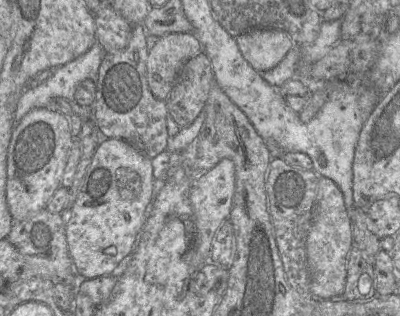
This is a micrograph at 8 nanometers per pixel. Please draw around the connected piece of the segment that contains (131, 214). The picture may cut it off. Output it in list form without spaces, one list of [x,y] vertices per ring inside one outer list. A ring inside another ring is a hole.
[[[107,138],[98,145],[83,178],[77,198],[66,218],[66,239],[75,272],[81,279],[109,275],[138,245],[138,236],[145,224],[156,196],[152,161],[128,142]]]

